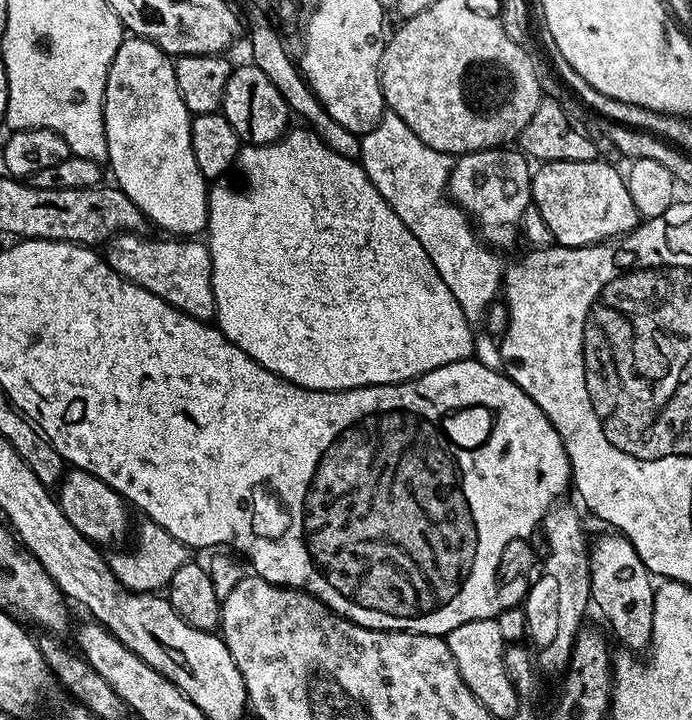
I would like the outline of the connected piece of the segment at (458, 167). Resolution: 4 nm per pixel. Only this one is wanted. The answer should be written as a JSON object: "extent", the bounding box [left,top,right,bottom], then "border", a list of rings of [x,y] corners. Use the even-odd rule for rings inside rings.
{"extent":[448,146,530,246],"border":[[[501,146],[481,152],[465,152],[452,165],[448,194],[489,245],[497,246],[508,236],[508,216],[523,217],[530,204],[529,157],[519,150]]]}

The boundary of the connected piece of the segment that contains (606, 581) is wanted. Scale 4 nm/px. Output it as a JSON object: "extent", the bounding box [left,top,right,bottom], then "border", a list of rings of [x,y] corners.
{"extent":[588,535,654,654],"border":[[[608,535],[612,536],[600,536],[590,544],[588,561],[592,575],[592,604],[600,607],[601,614],[612,623],[611,635],[616,635],[627,651],[640,654],[652,643],[654,580],[642,558],[638,558],[634,546],[624,536]]]}

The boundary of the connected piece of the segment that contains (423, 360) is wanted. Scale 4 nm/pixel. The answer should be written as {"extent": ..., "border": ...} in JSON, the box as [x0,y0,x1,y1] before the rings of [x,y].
{"extent":[206,126,476,392],"border":[[[304,126],[299,127],[293,127],[273,144],[241,147],[232,171],[211,185],[206,243],[212,259],[212,289],[216,303],[214,320],[220,333],[274,375],[300,388],[323,392],[344,392],[347,388],[365,388],[375,384],[401,384],[404,380],[413,380],[415,376],[426,374],[438,366],[469,359],[476,347],[473,325],[466,314],[462,314],[458,298],[454,298],[446,282],[442,282],[442,274],[434,270],[434,262],[430,262],[430,254],[422,250],[422,242],[418,242],[418,238],[406,230],[402,218],[390,210],[386,198],[378,194],[374,182],[370,182],[366,170],[359,162],[342,158],[342,154],[334,154],[334,150],[327,148],[315,132]]]}

